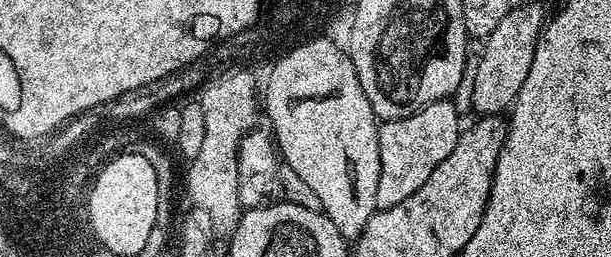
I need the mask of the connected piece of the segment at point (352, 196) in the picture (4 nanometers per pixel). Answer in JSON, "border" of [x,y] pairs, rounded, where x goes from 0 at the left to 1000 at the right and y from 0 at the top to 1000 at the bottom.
{"border":[[[504,144],[486,175],[480,198],[471,198],[452,249],[445,261],[445,280],[439,292],[439,327],[429,339],[429,432],[439,444],[437,490],[442,498],[442,525],[448,545],[452,584],[462,623],[463,646],[473,665],[488,673],[488,689],[494,689],[494,704],[501,704],[501,720],[507,720],[507,735],[514,735],[520,782],[527,782],[527,821],[534,844],[540,844],[540,860],[547,860],[547,875],[553,875],[553,907],[560,907],[560,922],[571,938],[579,938],[592,907],[592,891],[599,891],[599,860],[606,860],[606,844],[617,821],[615,755],[619,751],[619,673],[622,669],[622,615],[619,611],[619,518],[622,498],[612,424],[606,409],[606,393],[599,377],[599,362],[592,346],[592,315],[586,315],[586,284],[579,268],[576,230],[571,222],[568,195],[561,179],[556,183],[550,167],[542,167],[537,152],[517,152],[519,144]]]}

